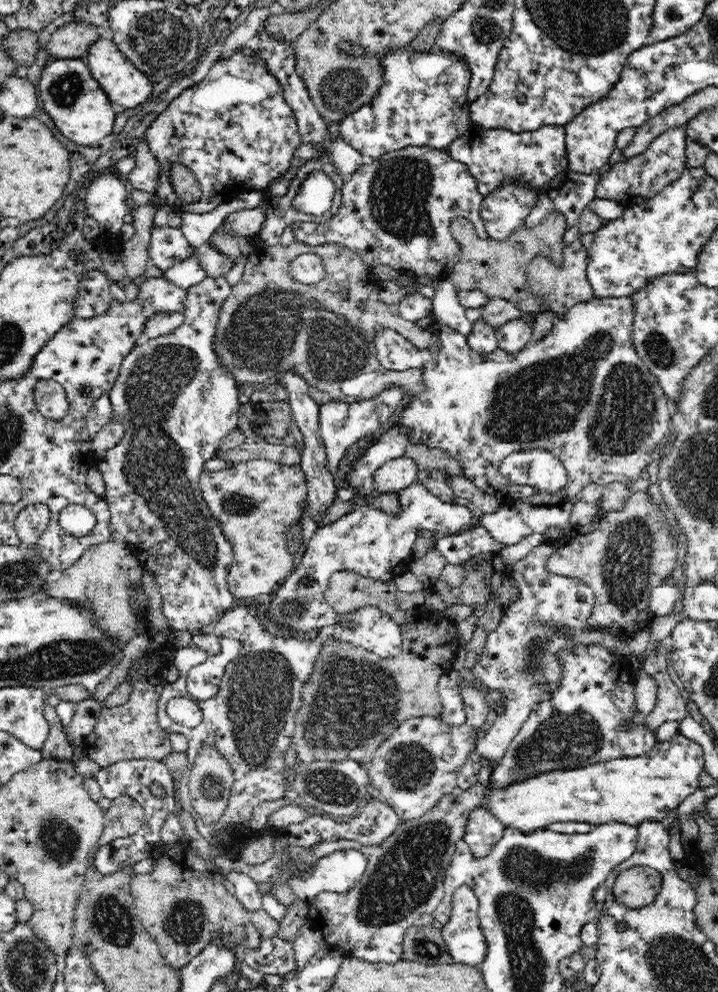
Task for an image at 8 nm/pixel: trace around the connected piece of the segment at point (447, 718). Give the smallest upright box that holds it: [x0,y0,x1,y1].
[439,669,466,726]

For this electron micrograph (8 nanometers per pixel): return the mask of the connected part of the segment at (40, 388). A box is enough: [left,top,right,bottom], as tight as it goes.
[35,379,69,420]

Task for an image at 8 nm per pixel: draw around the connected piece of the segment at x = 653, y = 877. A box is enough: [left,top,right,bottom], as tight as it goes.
[613,867,664,909]

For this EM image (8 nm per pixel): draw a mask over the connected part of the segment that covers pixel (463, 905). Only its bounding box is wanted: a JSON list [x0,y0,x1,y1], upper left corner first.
[441,885,486,967]

